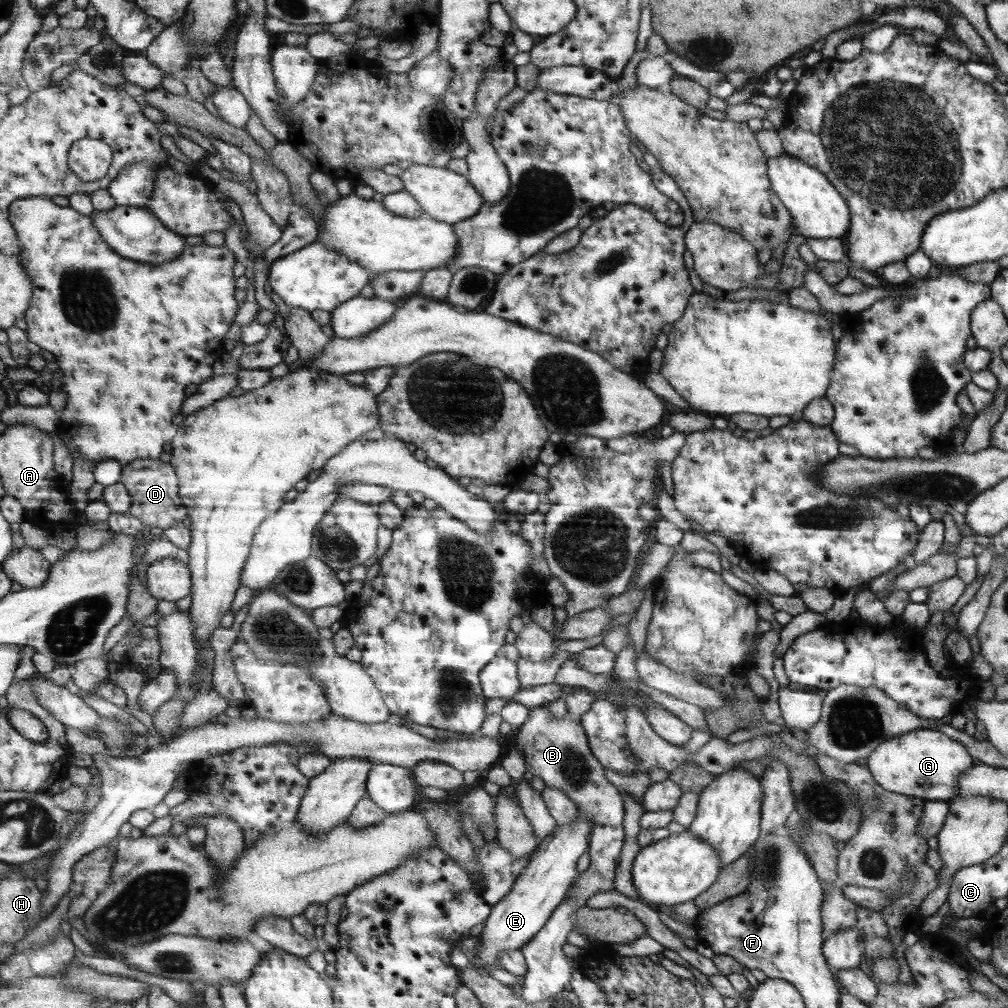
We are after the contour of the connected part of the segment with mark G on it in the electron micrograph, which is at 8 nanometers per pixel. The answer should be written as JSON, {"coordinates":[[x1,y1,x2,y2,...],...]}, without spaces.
{"coordinates":[[916,728,880,742,866,756,866,767,883,790,924,801,947,801,956,793,956,778,971,766,971,759,962,744,936,730]]}

